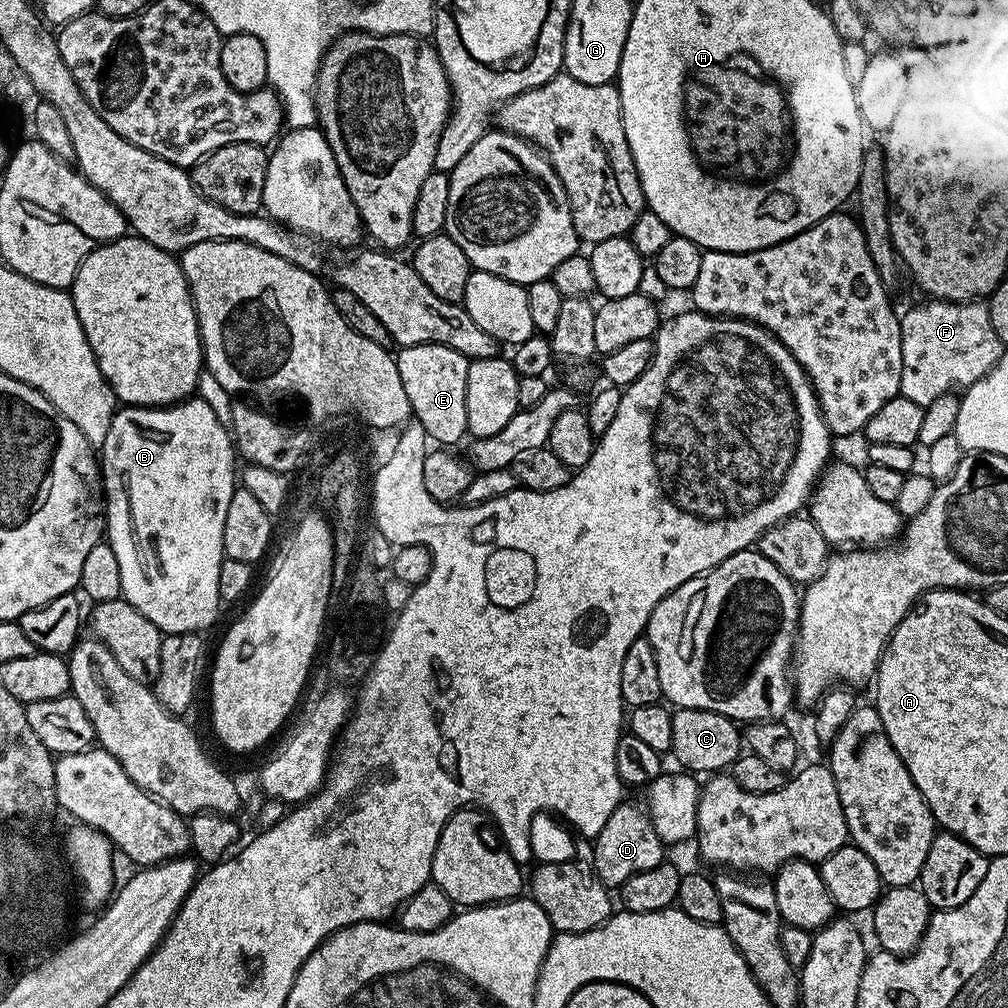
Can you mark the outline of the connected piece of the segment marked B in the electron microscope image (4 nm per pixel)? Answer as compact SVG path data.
M189 398L181 400L179 404L165 406L162 408L138 408L135 406L124 406L117 411L116 417L110 422L110 434L106 434L106 442L99 445L98 448L98 463L102 469L102 479L104 481L104 498L106 501L106 540L111 544L114 554L118 558L118 570L122 570L122 596L128 603L133 604L139 612L146 618L150 618L150 622L154 622L154 626L158 626L161 633L167 634L170 632L200 632L208 628L216 620L216 615L222 609L222 601L218 594L218 570L222 566L222 562L226 559L224 555L224 523L226 522L226 509L230 507L230 498L236 492L238 487L238 453L232 443L232 437L229 429L222 421L216 417L216 412L204 400L196 400L197 398Z

